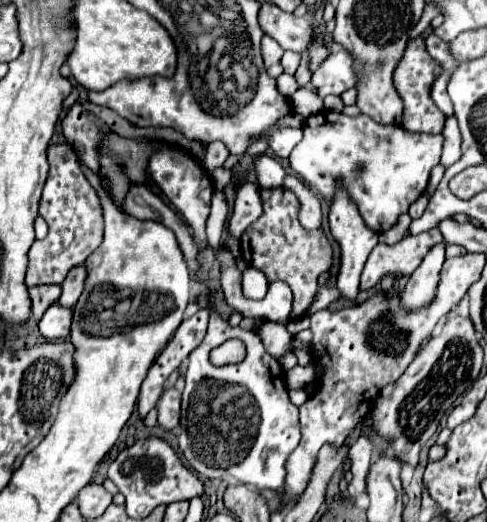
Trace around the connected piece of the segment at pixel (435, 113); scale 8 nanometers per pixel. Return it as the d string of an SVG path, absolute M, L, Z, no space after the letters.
M420 36L406 46L406 52L404 52L402 60L398 62L394 76L392 76L394 88L398 90L398 94L402 96L402 102L404 102L404 126L406 126L406 130L426 132L426 134L440 134L442 132L446 116L430 100L430 88L432 88L434 78L438 76L438 70L440 70L440 66L428 56L428 52L424 48L424 40Z

